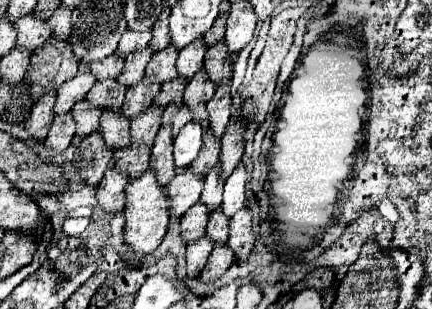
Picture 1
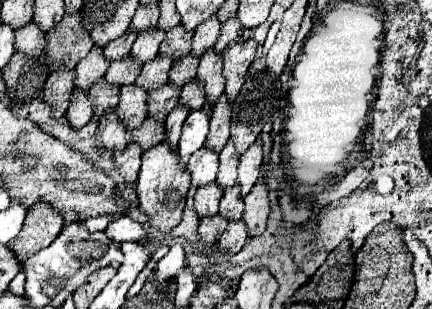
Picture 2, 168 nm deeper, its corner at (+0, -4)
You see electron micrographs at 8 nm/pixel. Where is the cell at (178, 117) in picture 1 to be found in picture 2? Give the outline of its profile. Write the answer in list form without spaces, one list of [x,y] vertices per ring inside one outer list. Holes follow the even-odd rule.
[[[192,80],[190,84],[186,84],[180,92],[180,104],[190,104],[190,112],[202,110],[206,106],[204,86],[198,80]]]

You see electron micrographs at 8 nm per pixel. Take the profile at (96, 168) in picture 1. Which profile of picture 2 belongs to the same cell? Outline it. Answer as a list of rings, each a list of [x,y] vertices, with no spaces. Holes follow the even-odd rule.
[[[116,112],[104,114],[100,118],[100,126],[98,126],[96,134],[94,134],[94,142],[96,142],[98,148],[110,150],[110,152],[120,152],[122,148],[126,148],[128,140],[130,140],[130,134],[118,122],[118,114]]]

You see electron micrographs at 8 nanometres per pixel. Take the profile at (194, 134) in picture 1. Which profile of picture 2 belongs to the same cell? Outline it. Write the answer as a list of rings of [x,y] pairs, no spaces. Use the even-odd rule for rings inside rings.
[[[196,110],[190,112],[184,128],[182,128],[182,136],[180,136],[180,144],[178,144],[178,156],[182,160],[190,158],[190,154],[194,154],[196,150],[200,150],[204,146],[206,134],[208,134],[208,110]]]

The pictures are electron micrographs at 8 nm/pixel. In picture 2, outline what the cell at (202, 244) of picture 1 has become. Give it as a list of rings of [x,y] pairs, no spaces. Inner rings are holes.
[[[220,214],[212,216],[212,218],[204,218],[198,226],[198,236],[200,236],[200,244],[204,248],[210,248],[216,244],[216,240],[220,238],[220,234],[226,230],[228,220],[222,218]]]

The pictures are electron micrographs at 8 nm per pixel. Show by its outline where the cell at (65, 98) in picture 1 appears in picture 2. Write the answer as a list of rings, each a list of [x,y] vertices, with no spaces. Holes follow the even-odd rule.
[[[92,48],[92,52],[82,58],[76,66],[76,76],[74,76],[74,90],[78,92],[86,92],[94,80],[100,80],[106,70],[108,70],[110,62],[106,62],[106,58],[102,56],[102,48]]]

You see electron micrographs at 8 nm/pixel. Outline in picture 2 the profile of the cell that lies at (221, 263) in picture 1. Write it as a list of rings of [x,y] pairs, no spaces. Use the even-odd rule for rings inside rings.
[[[236,220],[236,222],[228,222],[228,228],[224,230],[224,234],[218,240],[218,246],[220,246],[222,254],[232,256],[242,250],[244,242],[246,242],[246,226],[242,220]]]

